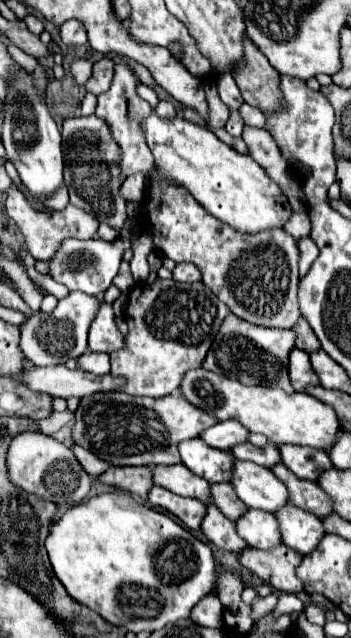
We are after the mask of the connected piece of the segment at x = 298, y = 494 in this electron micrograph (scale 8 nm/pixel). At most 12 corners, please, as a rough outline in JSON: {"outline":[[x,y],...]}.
{"outline":[[274,465],[292,505],[316,517],[332,513],[330,497],[318,483],[298,479]]}

